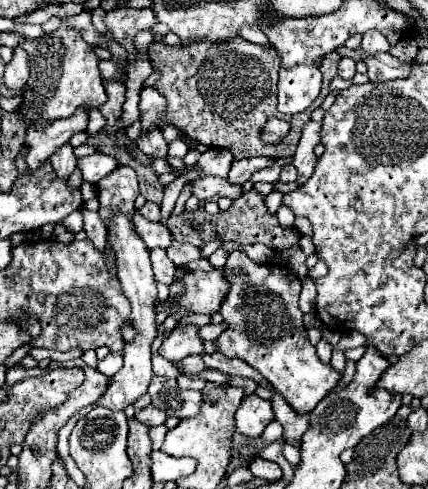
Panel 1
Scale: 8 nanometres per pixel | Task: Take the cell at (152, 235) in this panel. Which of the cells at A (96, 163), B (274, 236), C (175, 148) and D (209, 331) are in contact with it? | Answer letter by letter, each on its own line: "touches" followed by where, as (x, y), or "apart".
A: apart
B: touches (169, 231)
C: apart
D: apart

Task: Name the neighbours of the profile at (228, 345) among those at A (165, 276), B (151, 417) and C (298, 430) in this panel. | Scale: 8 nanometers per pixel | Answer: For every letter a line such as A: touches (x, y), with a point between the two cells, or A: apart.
A: apart
B: apart
C: touches (290, 404)

